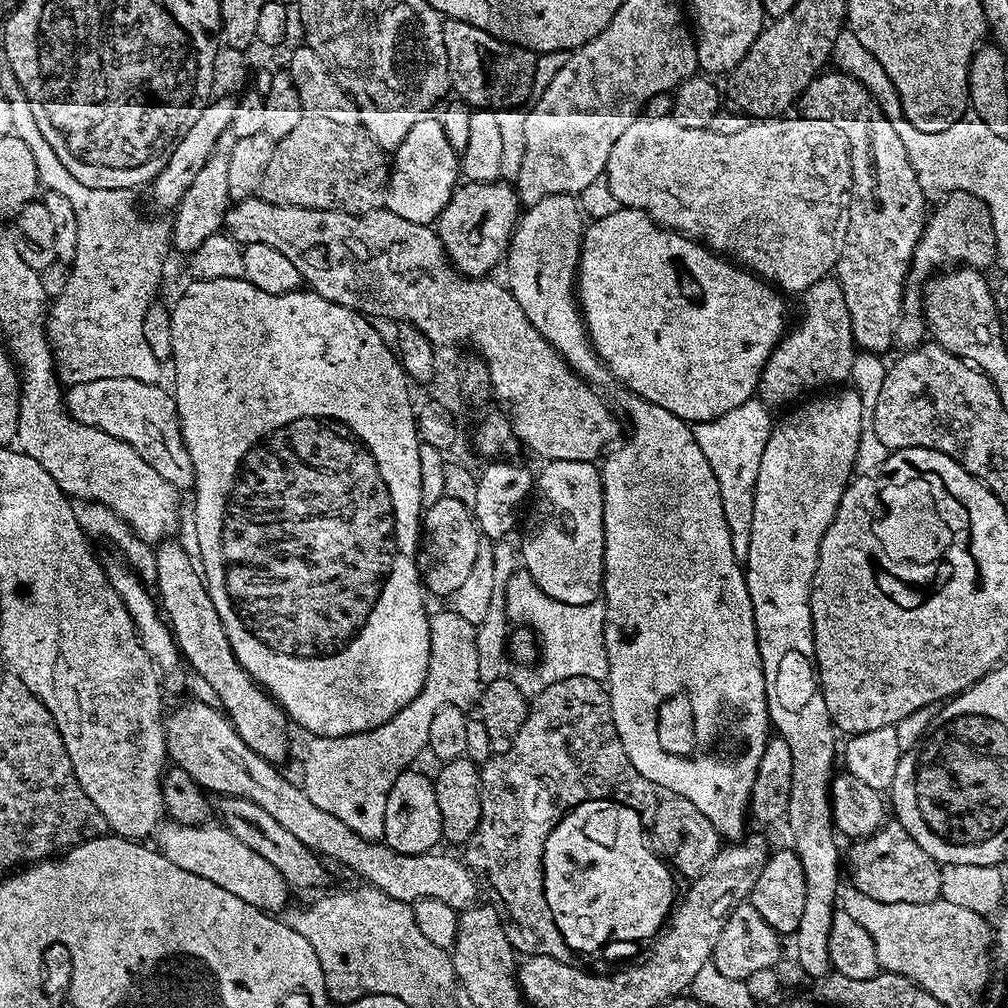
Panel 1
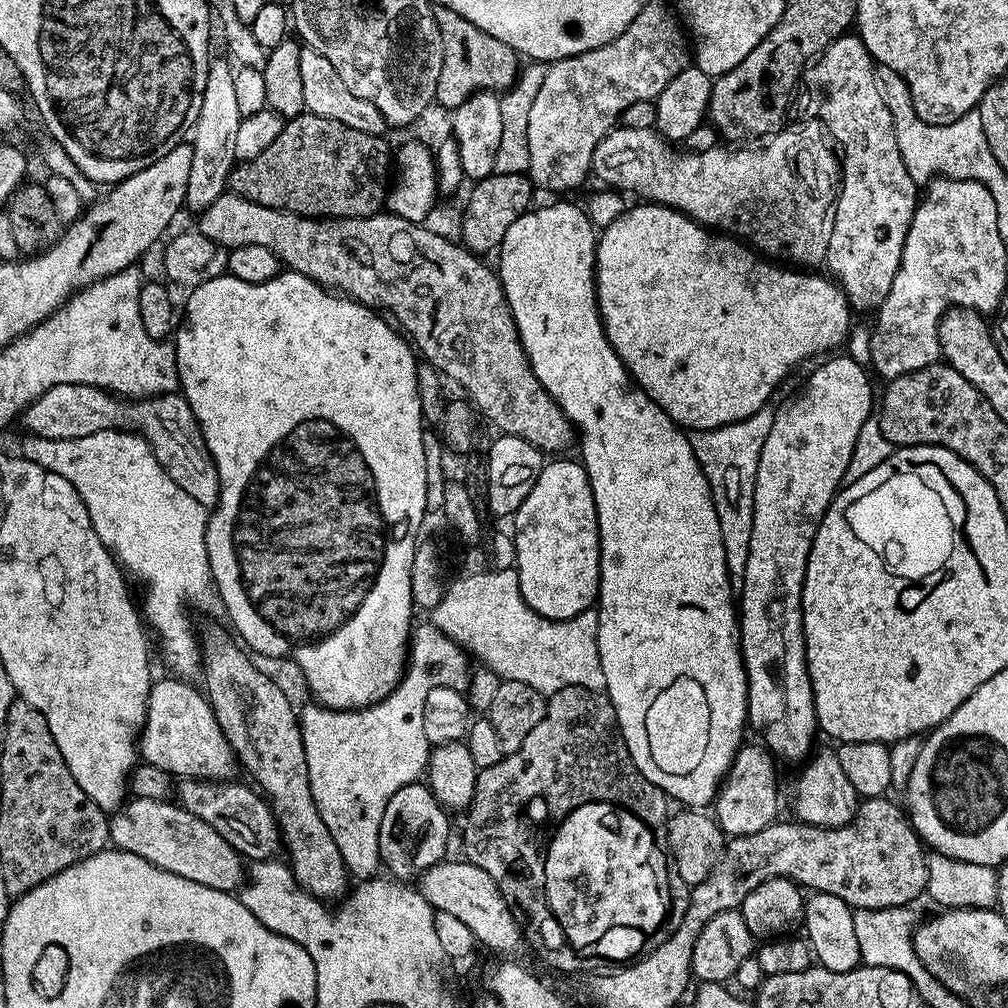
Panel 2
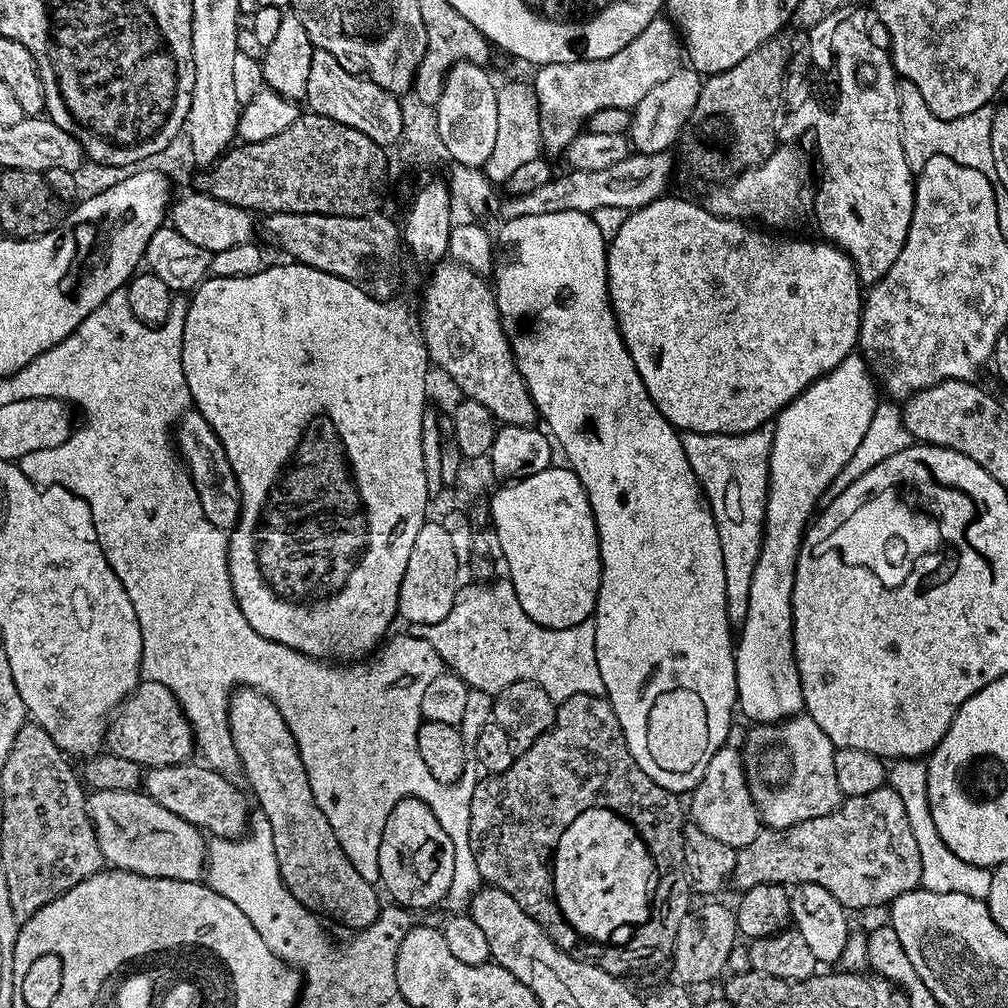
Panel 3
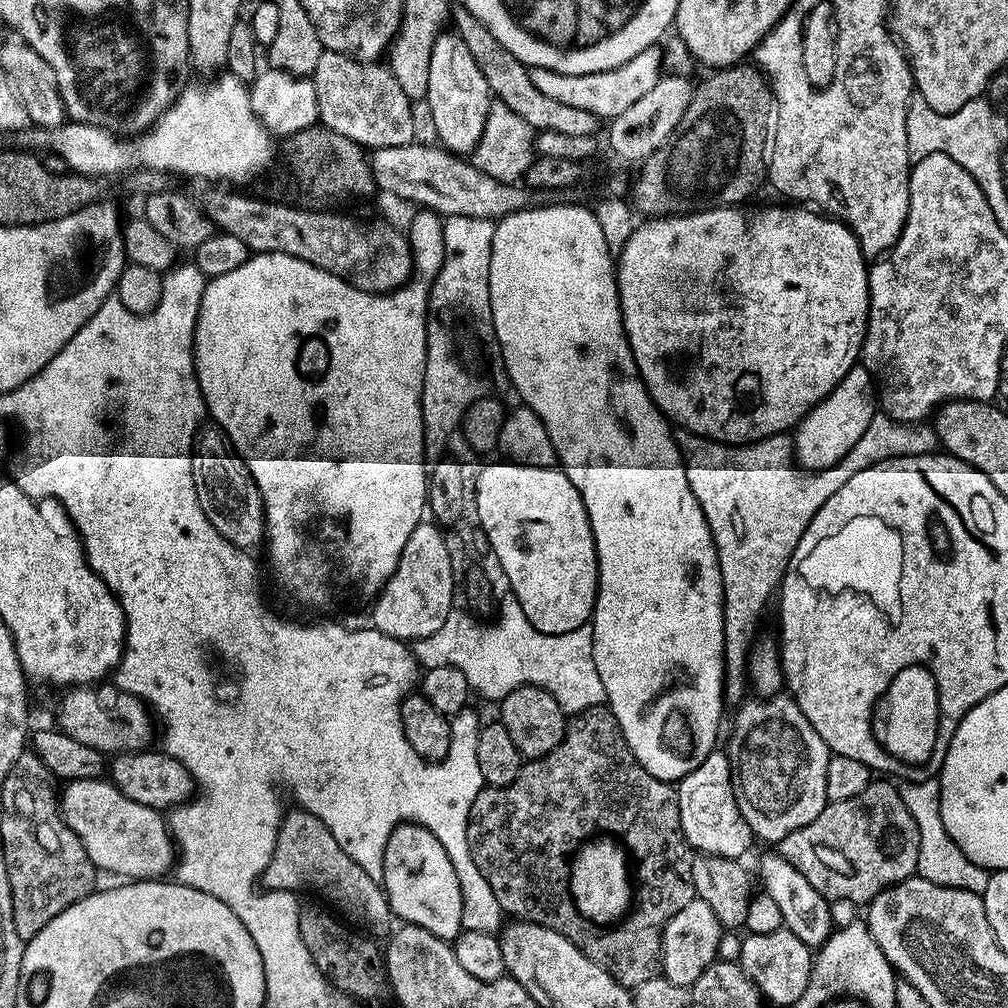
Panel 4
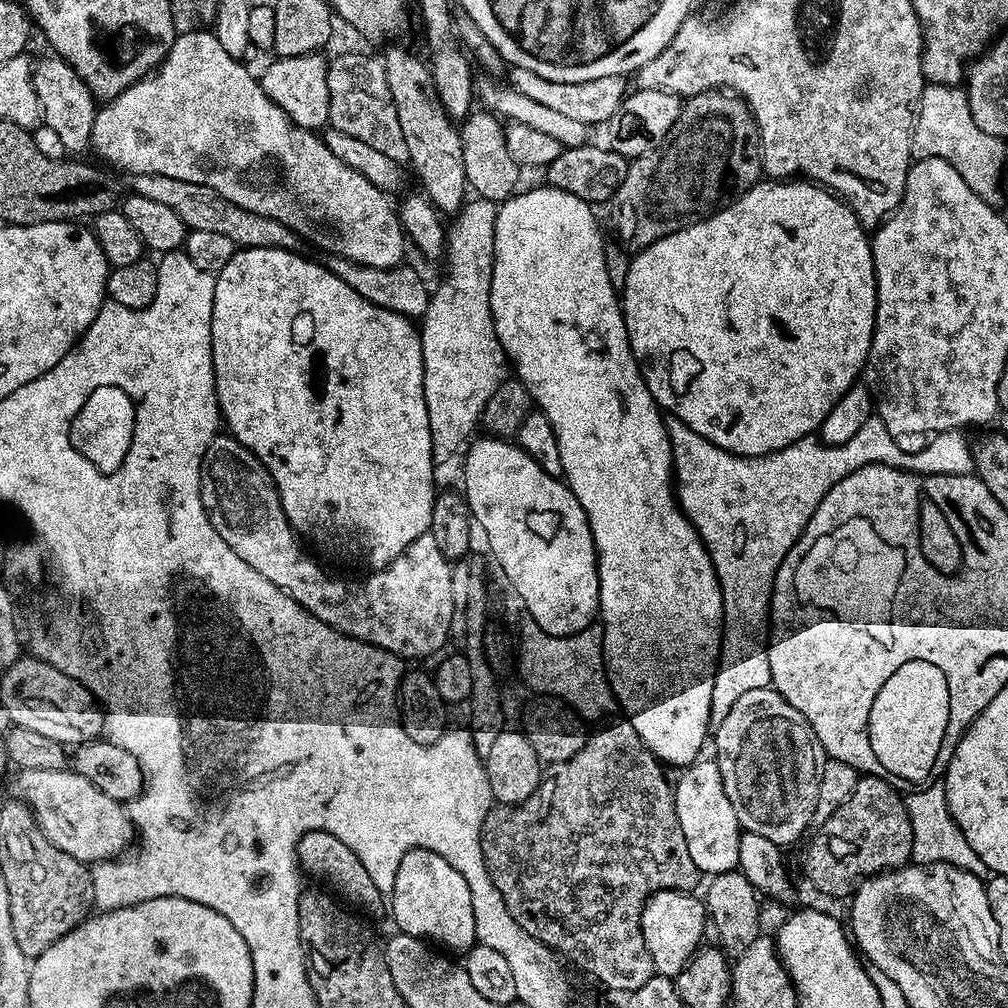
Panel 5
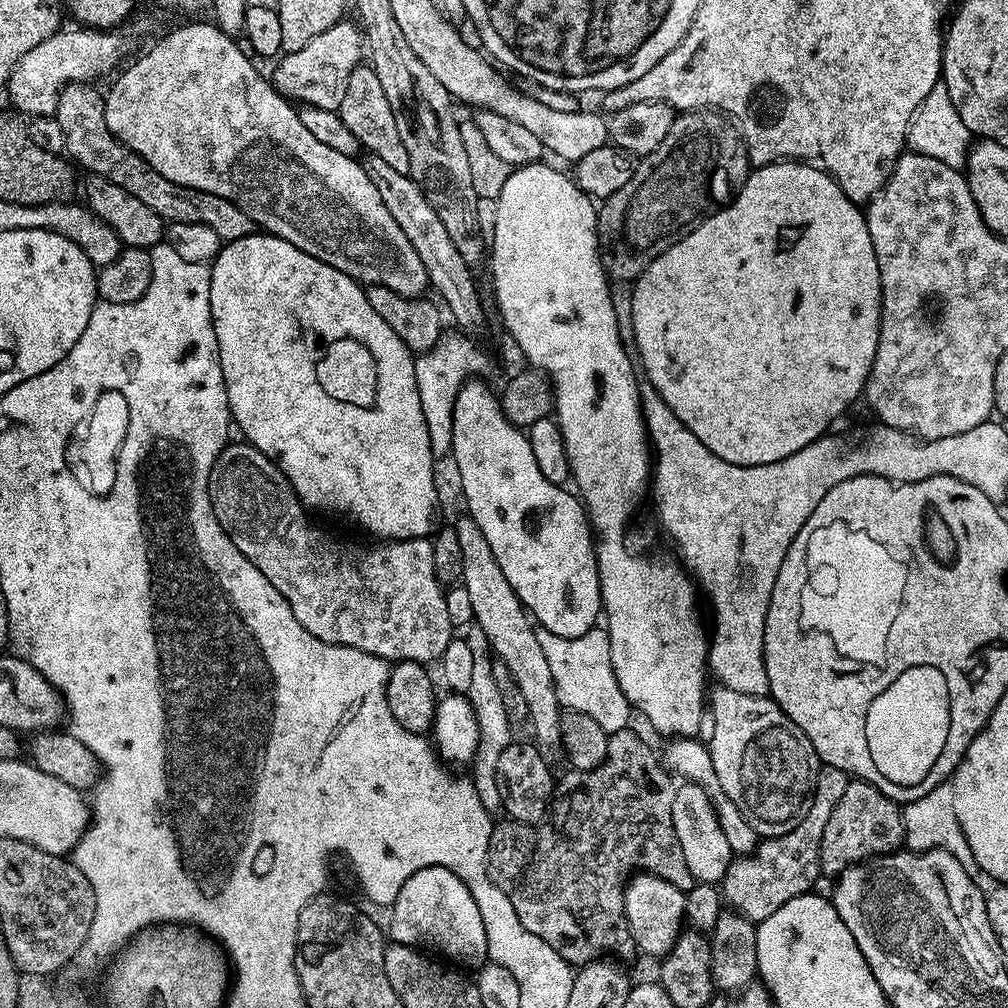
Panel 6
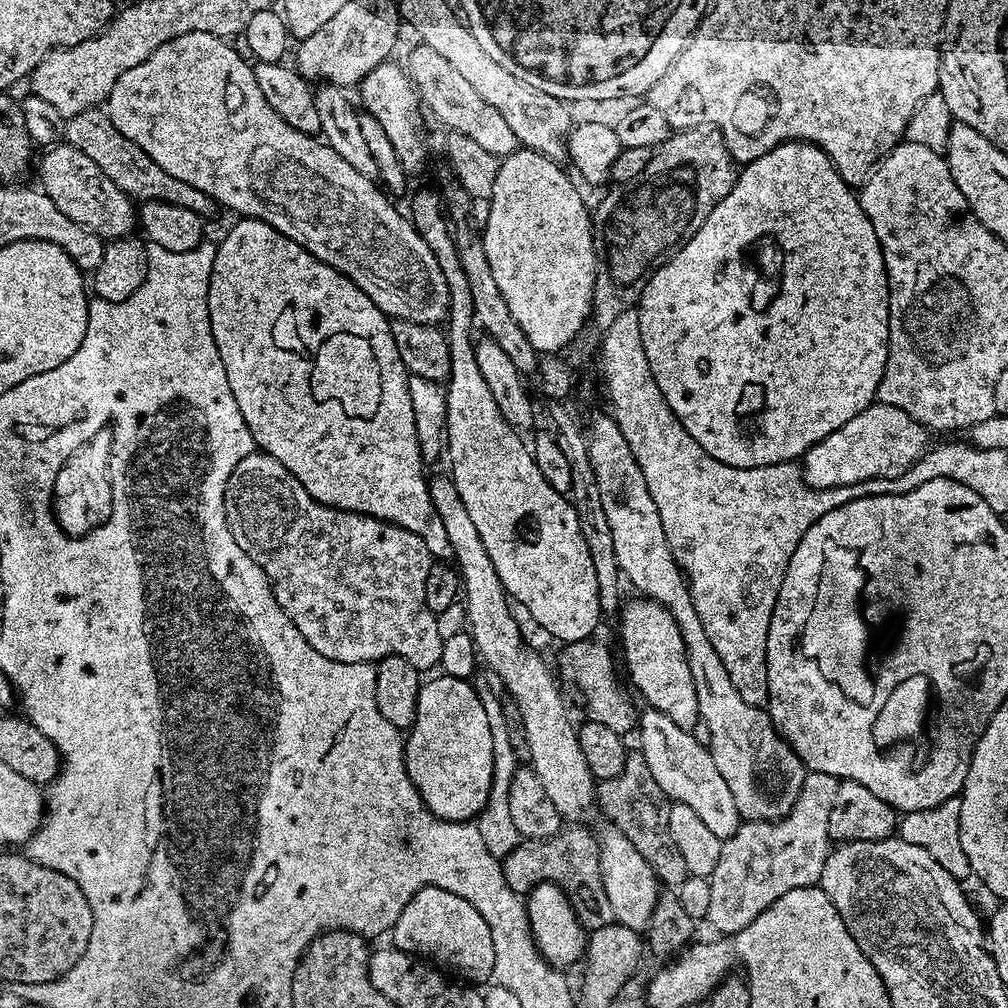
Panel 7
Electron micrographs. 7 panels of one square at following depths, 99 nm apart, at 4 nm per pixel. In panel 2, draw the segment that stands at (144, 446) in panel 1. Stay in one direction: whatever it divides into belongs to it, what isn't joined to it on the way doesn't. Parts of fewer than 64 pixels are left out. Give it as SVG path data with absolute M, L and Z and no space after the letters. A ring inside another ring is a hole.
M63 384L62 386L50 386L50 390L43 392L38 399L32 401L22 413L22 421L29 429L31 435L41 436L47 440L73 440L89 436L95 432L111 432L123 430L134 432L144 437L144 441L152 448L154 458L190 498L198 501L202 507L209 510L215 509L220 497L220 479L214 458L202 438L202 430L194 418L194 410L186 402L183 394L169 394L166 396L150 396L147 398L125 398L111 392L105 392L103 388L94 388L85 384Z

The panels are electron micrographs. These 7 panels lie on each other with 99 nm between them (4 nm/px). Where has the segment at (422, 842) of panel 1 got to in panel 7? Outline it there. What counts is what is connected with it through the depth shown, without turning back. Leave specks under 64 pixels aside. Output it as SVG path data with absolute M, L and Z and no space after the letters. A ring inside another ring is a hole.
M445 888L418 890L418 894L414 894L414 898L410 898L410 902L406 904L406 910L402 910L396 925L391 928L391 936L391 943L400 951L411 952L413 956L423 958L449 973L457 972L457 974L452 974L464 982L476 982L472 980L484 979L487 981L489 979L487 976L491 972L493 975L497 971L494 938L490 934L490 926L486 926L486 918L482 918L482 914L478 914L478 910L474 910L474 906L470 906L470 902L466 902L466 898L462 898Z

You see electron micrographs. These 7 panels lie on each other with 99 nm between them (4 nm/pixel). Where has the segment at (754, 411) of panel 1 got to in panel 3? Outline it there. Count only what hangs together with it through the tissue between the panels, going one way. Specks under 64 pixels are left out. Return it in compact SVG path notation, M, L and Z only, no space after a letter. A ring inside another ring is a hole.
M766 423L752 431L738 435L706 435L688 431L680 435L687 461L700 482L708 499L715 525L718 527L719 545L722 546L723 570L726 573L727 610L749 609L750 582L763 544L765 503L768 501L769 456L772 453L775 425Z

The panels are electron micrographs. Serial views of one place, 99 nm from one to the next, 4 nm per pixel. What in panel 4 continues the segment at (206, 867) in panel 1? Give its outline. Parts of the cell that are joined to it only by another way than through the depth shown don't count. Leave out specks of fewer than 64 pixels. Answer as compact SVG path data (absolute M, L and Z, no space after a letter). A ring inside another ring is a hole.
M107 779L67 781L59 793L58 803L64 821L68 823L70 830L74 830L74 834L78 834L82 846L86 846L86 854L90 854L92 864L101 873L113 872L120 876L116 878L127 878L135 882L164 878L173 871L178 853L165 817L155 808L142 806L126 798L126 794L119 792L115 784Z

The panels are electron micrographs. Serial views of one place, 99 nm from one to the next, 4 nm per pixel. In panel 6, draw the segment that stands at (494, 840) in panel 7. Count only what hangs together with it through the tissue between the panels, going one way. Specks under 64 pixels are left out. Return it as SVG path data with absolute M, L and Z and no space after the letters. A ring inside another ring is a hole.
M475 624L469 625L464 634L469 651L473 657L472 680L470 689L465 695L471 703L474 710L475 720L478 722L479 742L478 750L475 752L475 758L470 765L470 779L478 792L478 798L482 801L482 806L490 814L496 814L501 811L502 802L500 792L496 781L497 763L506 746L513 743L512 728L510 726L510 711L504 708L502 696L492 675L492 651L489 646L489 639L483 633L482 628Z

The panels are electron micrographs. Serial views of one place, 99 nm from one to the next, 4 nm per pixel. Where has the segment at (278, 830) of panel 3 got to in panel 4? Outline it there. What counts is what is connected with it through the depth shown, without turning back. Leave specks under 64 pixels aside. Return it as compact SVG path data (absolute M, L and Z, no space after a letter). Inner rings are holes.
M303 810L295 811L289 816L287 813L280 823L274 854L262 877L263 887L273 892L317 892L322 899L329 900L324 902L345 921L367 930L373 937L391 937L398 921L388 905L388 895L384 893L381 881L370 878L370 874L366 874L366 870L362 870L362 866L358 866L358 862L354 862L342 846L338 846L336 833L330 831L317 816Z

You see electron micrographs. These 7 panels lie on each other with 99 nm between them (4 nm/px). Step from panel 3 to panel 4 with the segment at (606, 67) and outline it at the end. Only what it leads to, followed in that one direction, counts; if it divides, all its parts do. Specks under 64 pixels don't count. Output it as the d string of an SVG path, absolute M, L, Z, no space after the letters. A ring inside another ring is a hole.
M659 47L642 50L642 54L634 54L630 62L622 62L622 66L614 66L614 70L602 70L594 74L558 74L554 70L533 68L530 71L530 82L546 94L546 98L558 98L568 109L589 112L592 116L616 117L629 109L638 98L649 93L658 82L664 67L664 53Z

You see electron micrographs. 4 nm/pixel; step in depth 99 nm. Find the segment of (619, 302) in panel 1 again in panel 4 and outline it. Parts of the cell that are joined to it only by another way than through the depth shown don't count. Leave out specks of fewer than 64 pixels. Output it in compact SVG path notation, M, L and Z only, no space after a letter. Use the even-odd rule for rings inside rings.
M736 206L707 208L704 211L687 212L679 216L657 216L637 223L636 228L630 234L630 242L626 242L626 246L620 251L618 263L616 264L616 285L620 291L620 313L624 319L624 329L628 335L632 353L636 359L636 369L640 372L640 376L648 388L650 398L659 406L661 412L668 417L669 421L677 429L684 429L696 435L732 445L750 444L770 435L787 433L789 430L795 429L796 425L804 419L805 414L810 409L818 406L818 402L822 402L827 398L838 386L838 382L842 382L842 378L846 378L846 374L850 374L852 368L857 367L863 350L864 335L867 332L869 265L866 263L858 238L855 236L854 239L848 240L848 235L851 232L851 229L843 221L827 214L821 214L819 218L762 218L762 216L746 216L746 222L744 222L744 218L740 214L736 214Z

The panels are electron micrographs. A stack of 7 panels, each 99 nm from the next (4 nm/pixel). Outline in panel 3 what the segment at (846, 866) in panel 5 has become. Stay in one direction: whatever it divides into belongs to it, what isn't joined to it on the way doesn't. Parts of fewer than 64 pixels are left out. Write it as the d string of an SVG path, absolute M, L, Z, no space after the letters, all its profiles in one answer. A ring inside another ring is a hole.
M885 786L878 790L870 790L870 794L847 797L835 812L826 814L822 818L810 818L806 822L798 822L786 829L765 827L756 835L754 842L750 842L745 848L737 851L731 883L733 885L737 884L737 889L740 890L753 888L759 884L783 884L785 886L817 884L826 890L830 890L830 894L834 894L834 898L838 898L838 902L843 904L845 909L853 910L852 908L876 908L879 904L884 904L884 906L891 905L892 901L902 894L916 891L920 887L921 878L922 858L918 858L918 842L914 842L914 833L910 830L910 818L906 818L906 810L902 806L902 798L898 798L898 794L893 788Z

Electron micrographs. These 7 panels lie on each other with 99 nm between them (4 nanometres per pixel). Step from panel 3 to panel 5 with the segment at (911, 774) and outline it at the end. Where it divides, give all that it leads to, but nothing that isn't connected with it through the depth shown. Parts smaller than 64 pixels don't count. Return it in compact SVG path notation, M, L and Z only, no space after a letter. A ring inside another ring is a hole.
M937 782L917 792L907 793L906 803L912 827L911 863L913 865L949 864L981 878L989 875L988 868L982 862L982 858L978 858L978 854L974 854L970 842L966 842L966 834L962 834L962 830L950 814L950 810L946 806L946 790L943 783Z

